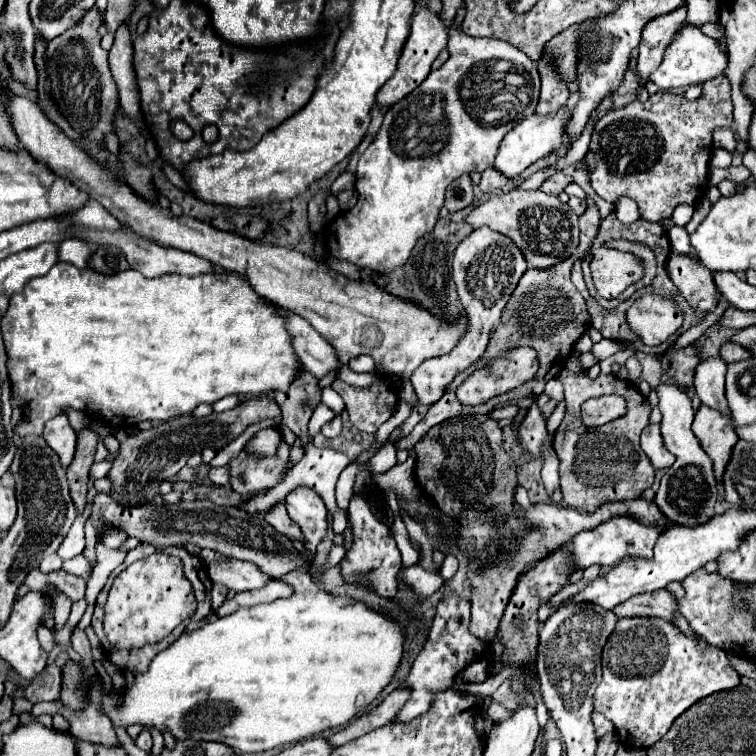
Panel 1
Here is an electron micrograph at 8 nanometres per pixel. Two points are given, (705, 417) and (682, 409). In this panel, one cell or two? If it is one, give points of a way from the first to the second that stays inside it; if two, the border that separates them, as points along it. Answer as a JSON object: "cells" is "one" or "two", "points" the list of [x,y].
{"cells":"two","points":[[695,412],[692,430],[696,434],[697,439],[700,440],[701,447],[704,448],[706,454],[712,459],[714,474],[718,482],[721,483]]}

